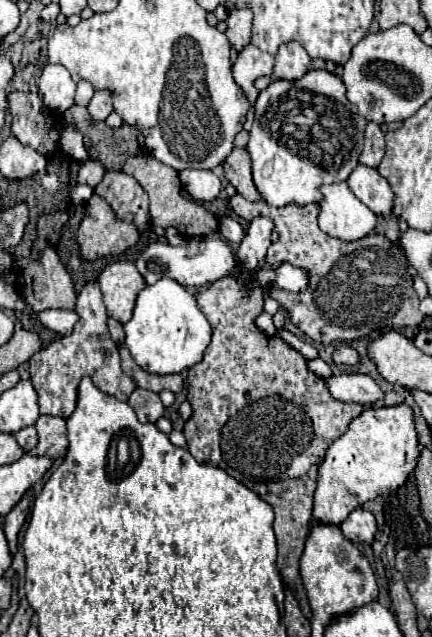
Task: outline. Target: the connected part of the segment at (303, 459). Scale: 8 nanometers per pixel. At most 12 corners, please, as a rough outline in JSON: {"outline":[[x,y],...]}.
{"outline":[[233,276],[195,294],[213,340],[189,370],[191,456],[275,510],[299,560],[317,468],[363,412],[255,318]]}

